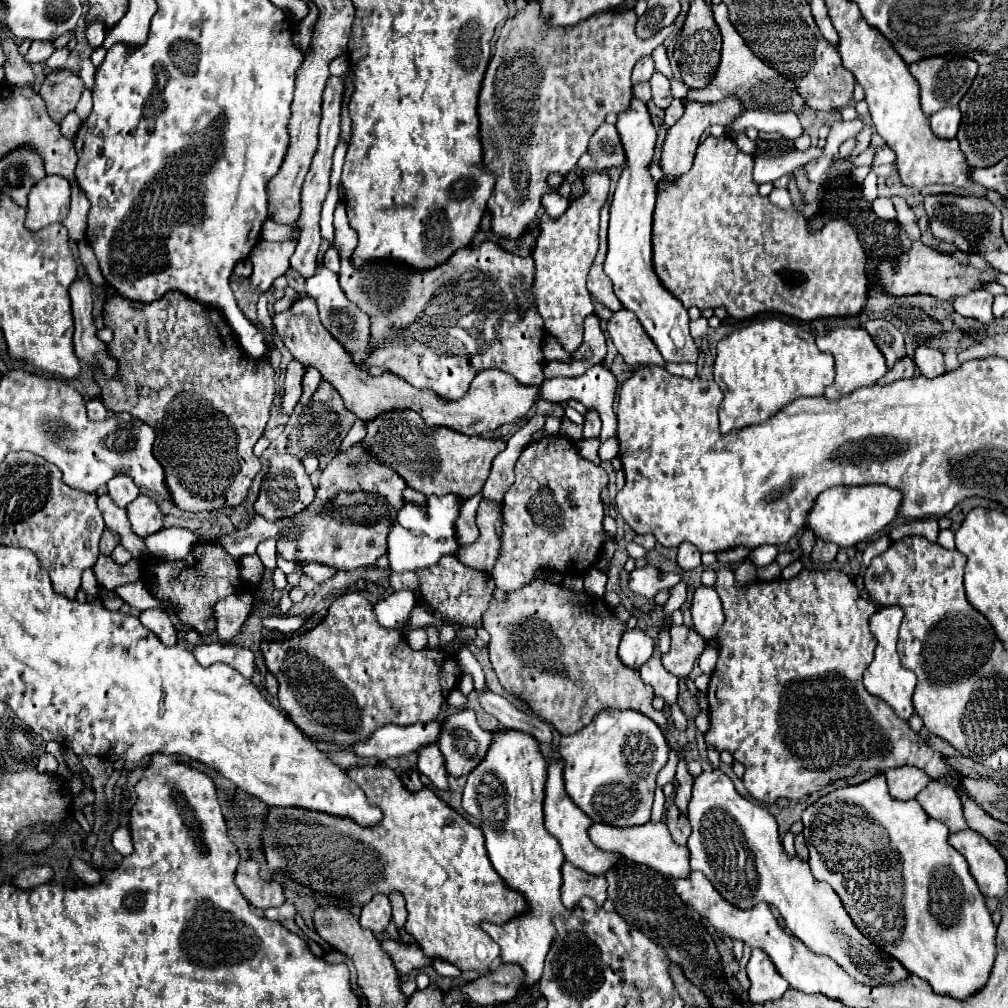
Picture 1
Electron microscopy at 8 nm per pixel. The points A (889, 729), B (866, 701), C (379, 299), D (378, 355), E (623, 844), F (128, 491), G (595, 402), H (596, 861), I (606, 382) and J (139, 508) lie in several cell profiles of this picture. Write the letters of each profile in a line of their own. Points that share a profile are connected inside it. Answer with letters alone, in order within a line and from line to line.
A B
C D
E
F
G I
H
J

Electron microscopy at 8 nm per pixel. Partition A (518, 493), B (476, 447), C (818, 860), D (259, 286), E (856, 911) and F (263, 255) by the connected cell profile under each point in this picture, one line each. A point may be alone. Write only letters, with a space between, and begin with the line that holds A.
A
B
C E
D F

